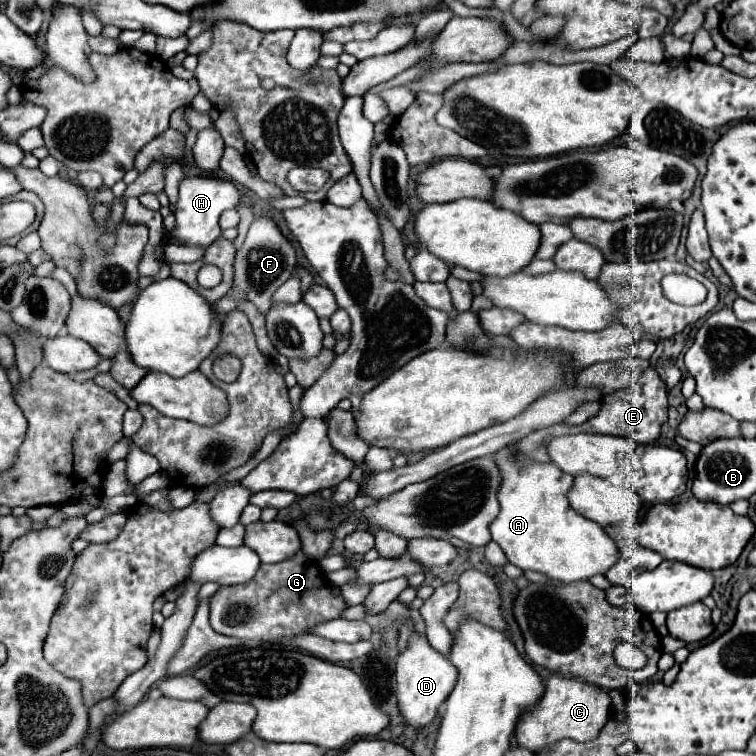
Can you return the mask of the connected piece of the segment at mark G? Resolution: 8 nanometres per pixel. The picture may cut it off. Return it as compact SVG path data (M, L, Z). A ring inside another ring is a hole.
M300 549L294 557L288 557L282 563L274 565L260 565L254 581L248 581L244 585L230 585L218 589L210 597L210 625L216 633L244 639L244 641L264 641L264 643L280 643L282 639L290 641L294 637L310 633L310 629L322 621L330 621L342 615L342 611L348 607L340 591L334 591L322 577L322 571L316 561L308 559L304 551Z

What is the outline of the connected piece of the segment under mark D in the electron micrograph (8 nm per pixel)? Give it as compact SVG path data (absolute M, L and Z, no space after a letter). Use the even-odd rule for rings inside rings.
M412 633L410 645L404 653L400 653L396 663L396 697L398 697L398 709L404 721L416 729L422 729L430 725L438 713L438 707L448 699L456 685L456 667L446 659L444 655L436 653L426 637Z

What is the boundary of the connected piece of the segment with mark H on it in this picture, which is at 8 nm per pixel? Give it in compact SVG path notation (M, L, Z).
M186 177L186 179L182 179L180 199L174 209L176 225L168 233L168 237L172 241L178 241L180 245L188 245L188 247L202 247L202 249L210 247L222 235L222 229L218 227L220 215L226 209L236 207L238 199L240 199L238 189L226 179L216 179L216 177Z

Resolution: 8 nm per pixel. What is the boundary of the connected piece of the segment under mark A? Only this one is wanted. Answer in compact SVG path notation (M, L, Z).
M510 447L498 451L494 457L498 467L502 469L502 485L498 491L500 501L500 513L490 525L492 541L500 545L500 549L506 553L508 561L522 571L538 571L546 575L548 579L556 579L562 583L576 583L576 581L588 581L594 575L604 575L614 561L618 561L620 547L616 541L612 541L598 523L578 515L566 501L566 489L570 489L574 477L562 473L554 463L534 463L528 461L524 455L516 453Z

